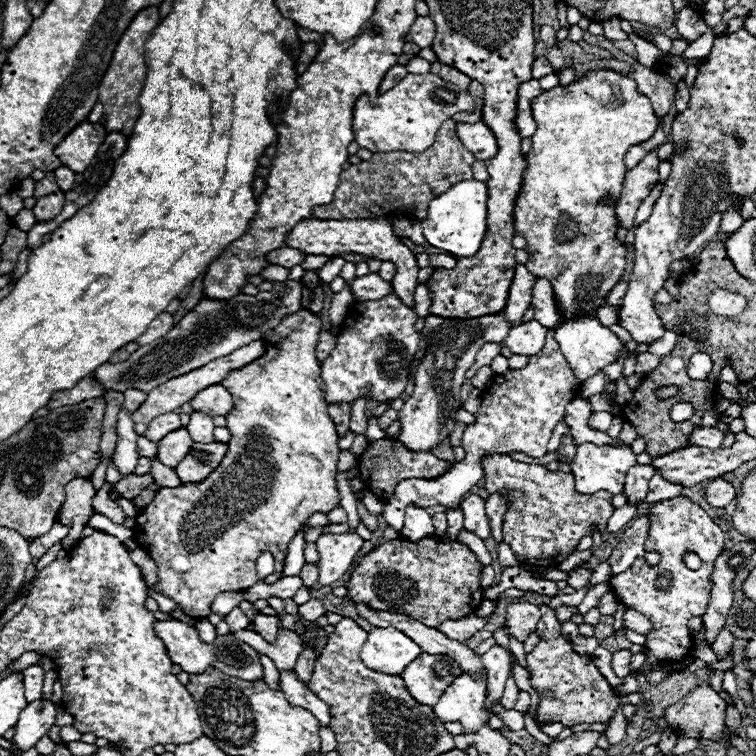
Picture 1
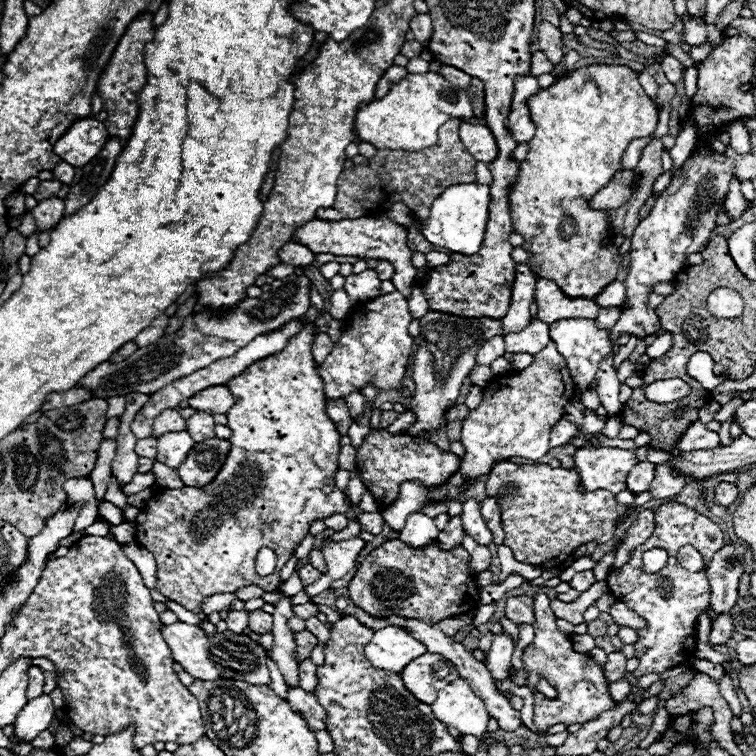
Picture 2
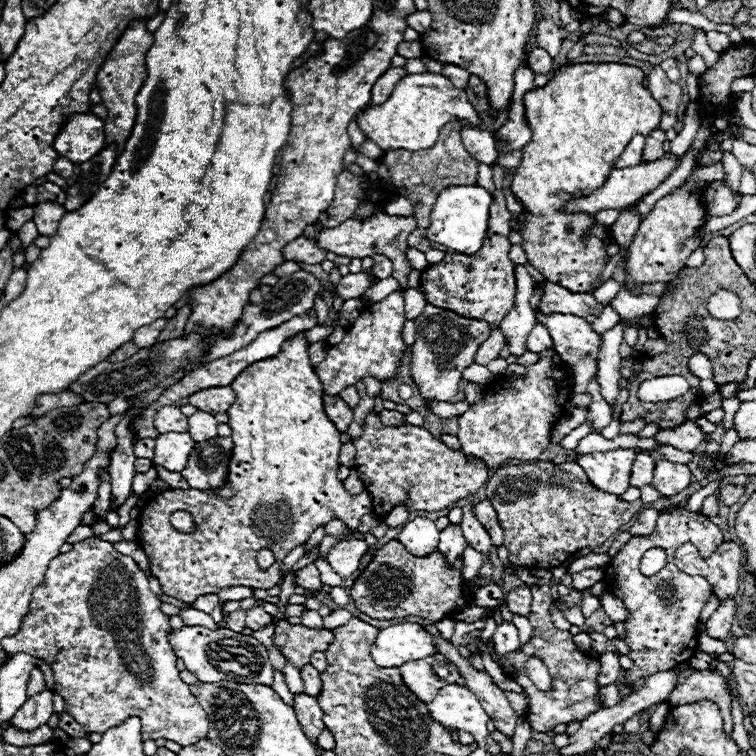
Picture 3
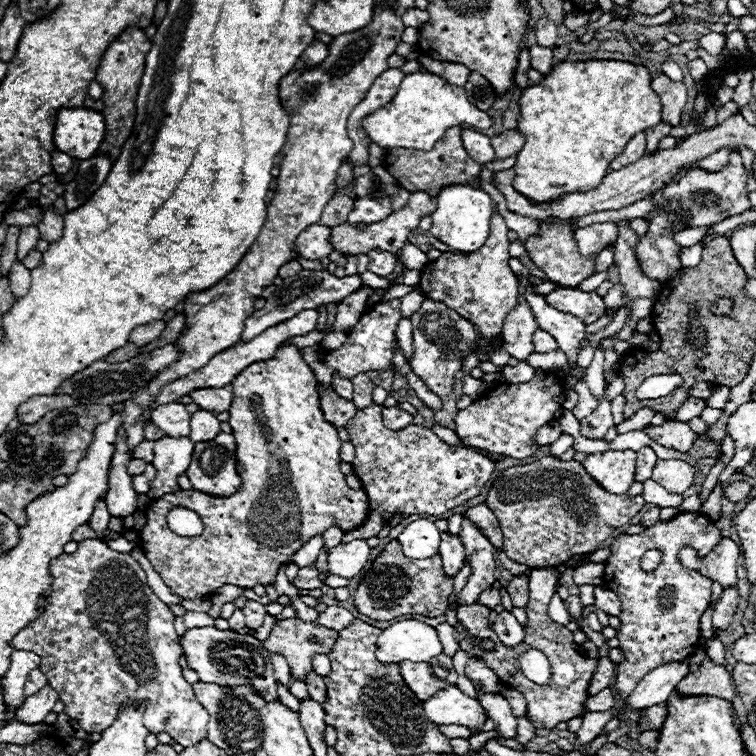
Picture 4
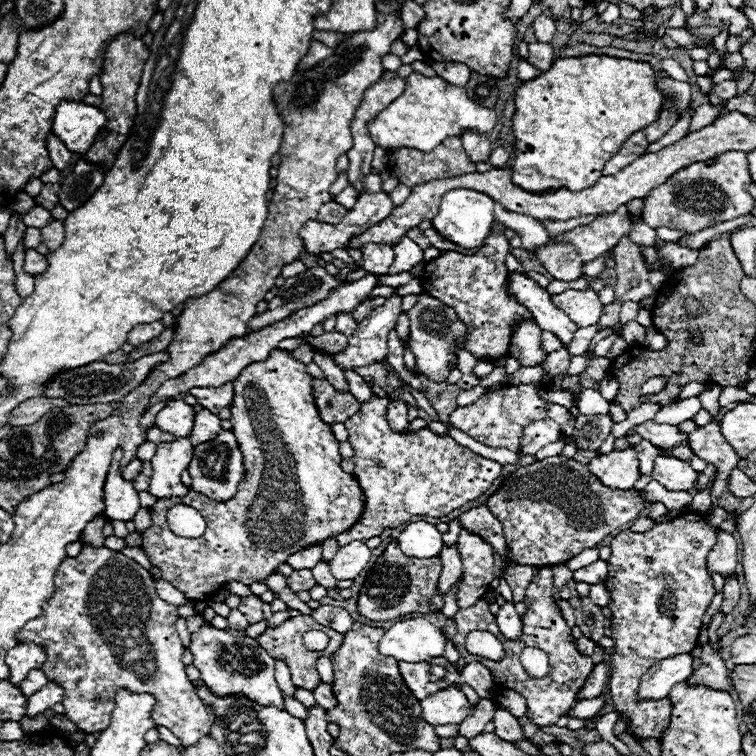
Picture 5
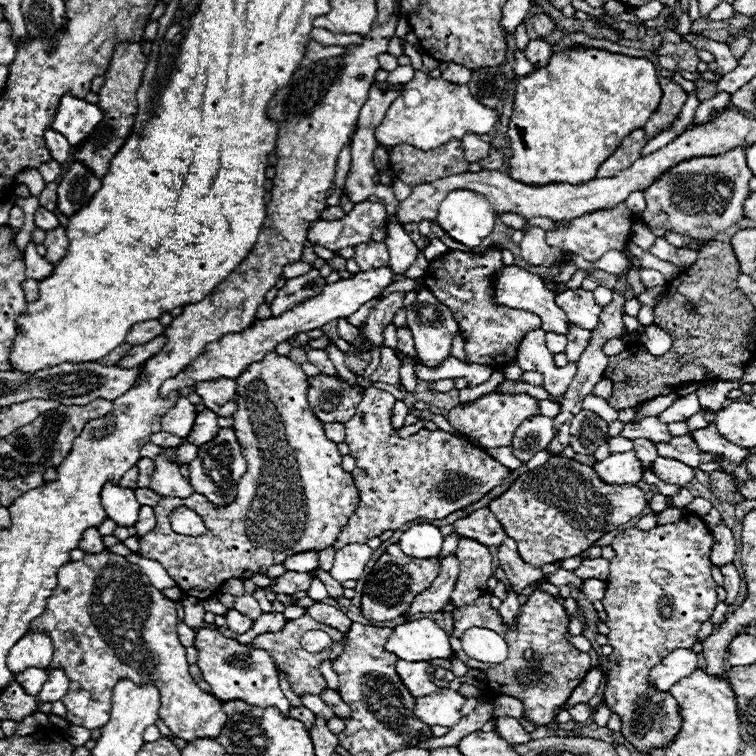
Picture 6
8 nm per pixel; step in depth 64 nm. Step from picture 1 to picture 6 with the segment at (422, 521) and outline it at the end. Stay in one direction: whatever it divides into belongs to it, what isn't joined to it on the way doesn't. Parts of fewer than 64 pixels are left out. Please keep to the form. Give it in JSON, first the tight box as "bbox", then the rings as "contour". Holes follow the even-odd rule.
{"bbox":[400,524,442,558],"contour":[[[416,524],[406,530],[400,538],[400,548],[406,556],[412,558],[436,558],[442,548],[442,534],[440,528],[432,524]]]}

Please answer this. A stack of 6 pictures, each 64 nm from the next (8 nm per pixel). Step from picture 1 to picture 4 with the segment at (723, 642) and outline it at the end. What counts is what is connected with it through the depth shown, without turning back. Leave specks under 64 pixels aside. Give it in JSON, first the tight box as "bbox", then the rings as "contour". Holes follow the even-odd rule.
{"bbox":[712,586,740,630],"contour":[[[730,586],[730,588],[724,588],[722,596],[720,596],[720,602],[714,610],[714,618],[712,618],[712,626],[714,630],[724,630],[730,626],[732,622],[732,616],[738,608],[738,602],[740,602],[740,594],[738,594],[738,588],[736,586]]]}

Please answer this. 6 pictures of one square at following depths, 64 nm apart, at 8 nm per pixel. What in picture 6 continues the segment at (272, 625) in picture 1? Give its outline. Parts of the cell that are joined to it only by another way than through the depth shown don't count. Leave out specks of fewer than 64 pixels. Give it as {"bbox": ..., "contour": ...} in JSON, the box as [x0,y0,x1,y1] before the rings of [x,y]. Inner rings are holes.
{"bbox":[232,594,262,620],"contour":[[[240,594],[234,598],[234,604],[232,604],[232,610],[238,610],[238,612],[244,612],[244,616],[252,616],[252,620],[256,620],[262,610],[258,606],[258,602],[250,596],[250,594]]]}

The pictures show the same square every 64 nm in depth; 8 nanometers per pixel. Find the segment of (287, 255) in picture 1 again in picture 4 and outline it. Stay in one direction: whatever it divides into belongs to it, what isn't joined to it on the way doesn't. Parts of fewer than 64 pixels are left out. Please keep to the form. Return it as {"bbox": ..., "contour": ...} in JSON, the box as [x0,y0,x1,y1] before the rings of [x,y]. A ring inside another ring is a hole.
{"bbox":[296,224,334,260],"contour":[[[310,224],[304,232],[300,232],[296,240],[298,254],[308,260],[322,260],[326,258],[334,248],[330,244],[330,226],[322,224]]]}

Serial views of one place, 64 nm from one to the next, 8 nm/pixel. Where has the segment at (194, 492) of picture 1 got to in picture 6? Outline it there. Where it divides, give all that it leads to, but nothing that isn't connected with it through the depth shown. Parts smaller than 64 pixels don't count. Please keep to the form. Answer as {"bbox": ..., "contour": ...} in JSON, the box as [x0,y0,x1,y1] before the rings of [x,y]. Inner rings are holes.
{"bbox":[140,352,358,600],"contour":[[[270,352],[268,356],[264,356],[264,360],[260,360],[260,364],[250,364],[246,370],[244,370],[244,376],[240,376],[240,380],[236,380],[238,384],[238,410],[232,414],[234,416],[234,428],[236,428],[236,436],[238,436],[238,442],[242,446],[242,456],[246,458],[246,464],[248,464],[248,472],[240,478],[238,482],[238,496],[232,504],[228,504],[226,508],[220,508],[216,510],[204,496],[200,494],[194,494],[194,496],[188,496],[188,498],[162,498],[156,506],[154,506],[154,512],[156,512],[156,528],[150,530],[148,534],[140,536],[140,556],[142,558],[150,558],[150,560],[156,560],[162,564],[162,568],[176,580],[176,584],[186,590],[184,594],[188,596],[194,596],[198,600],[206,600],[210,596],[214,596],[214,592],[206,592],[206,590],[218,590],[228,578],[238,578],[244,570],[250,570],[250,572],[256,572],[256,574],[266,574],[266,570],[272,566],[272,564],[280,564],[284,562],[288,556],[292,554],[298,554],[298,552],[310,552],[310,550],[316,550],[316,552],[322,552],[324,548],[332,546],[338,538],[338,534],[342,532],[344,524],[348,522],[348,518],[352,516],[356,504],[358,504],[358,488],[354,484],[354,478],[350,476],[350,472],[344,472],[342,466],[340,466],[340,460],[342,456],[338,454],[336,450],[336,444],[330,442],[324,434],[324,426],[322,422],[308,410],[308,398],[306,398],[306,388],[308,388],[308,376],[300,370],[298,364],[294,364],[290,358],[286,356],[278,356],[276,352]],[[178,506],[186,506],[190,510],[194,510],[206,524],[206,532],[202,536],[182,536],[182,534],[176,534],[170,526],[170,514],[172,510],[176,510]]]}

